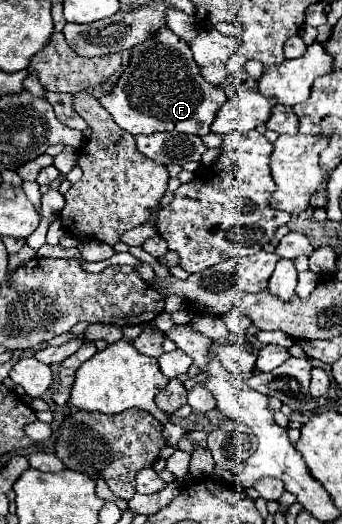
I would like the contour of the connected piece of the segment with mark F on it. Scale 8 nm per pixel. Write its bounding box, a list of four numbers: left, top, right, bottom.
[98,27,226,137]

